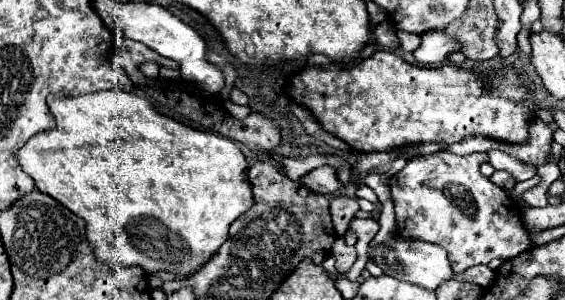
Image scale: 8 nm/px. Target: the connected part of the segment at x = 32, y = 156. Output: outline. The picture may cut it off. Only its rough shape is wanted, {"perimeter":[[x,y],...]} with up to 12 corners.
{"perimeter":[[50,96],[20,166],[96,260],[188,276],[254,204],[232,140]]}

